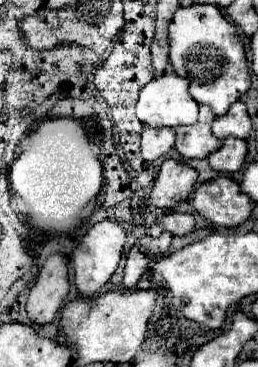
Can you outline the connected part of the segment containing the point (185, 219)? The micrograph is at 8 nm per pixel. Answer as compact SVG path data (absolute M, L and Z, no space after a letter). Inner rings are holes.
M178 212L164 214L158 218L158 222L162 224L162 230L176 234L176 236L184 236L184 234L192 232L196 226L196 220L192 214L178 214Z

